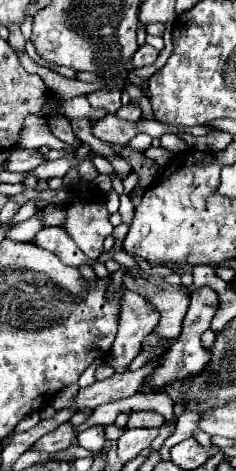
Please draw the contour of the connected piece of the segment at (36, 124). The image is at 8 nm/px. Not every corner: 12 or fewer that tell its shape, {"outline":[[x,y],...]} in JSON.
{"outline":[[27,117],[19,147],[75,151],[49,135],[43,117]]}

